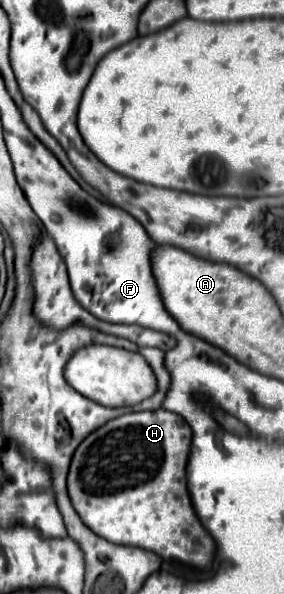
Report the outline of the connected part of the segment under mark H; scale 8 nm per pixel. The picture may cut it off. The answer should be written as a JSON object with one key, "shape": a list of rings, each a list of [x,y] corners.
{"shape":[[[166,409],[128,413],[90,433],[76,449],[68,473],[68,495],[84,525],[112,543],[142,547],[158,553],[162,559],[178,559],[196,567],[206,567],[216,555],[216,543],[202,527],[188,493],[186,465],[190,445],[190,425],[180,415]]]}

